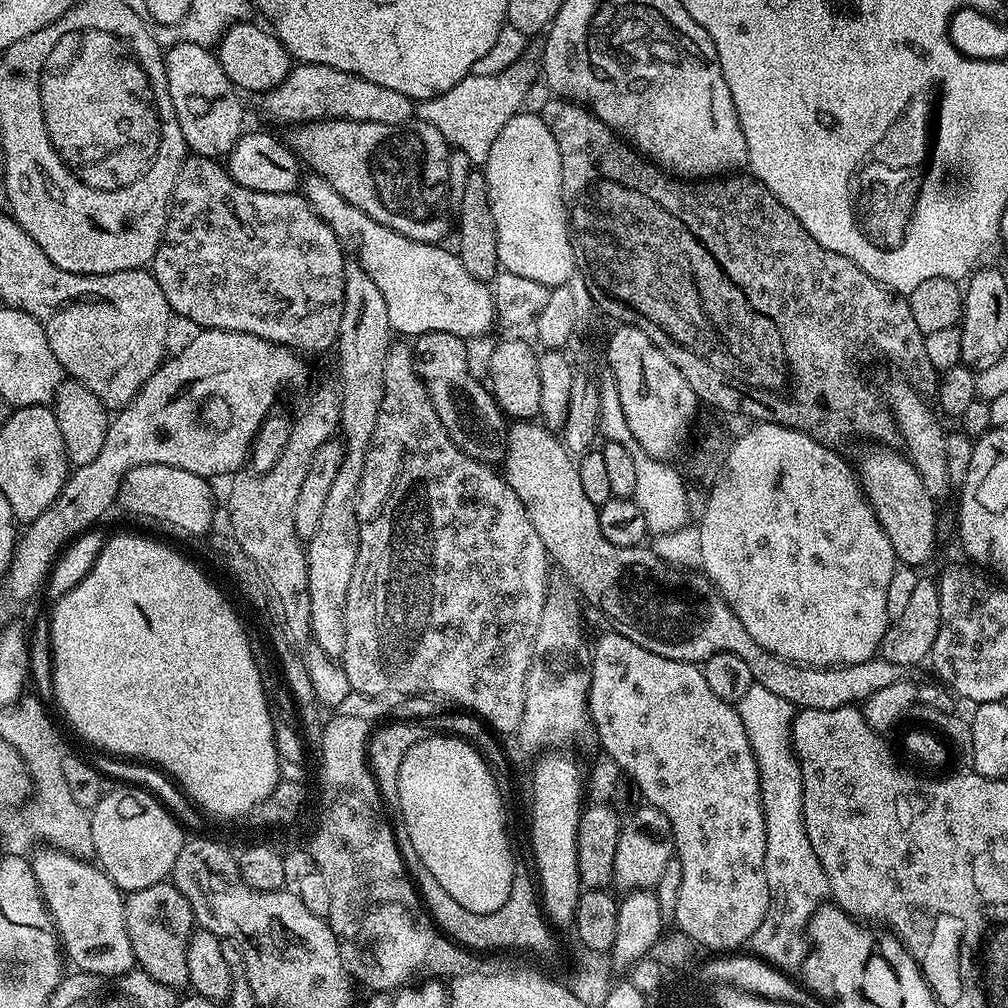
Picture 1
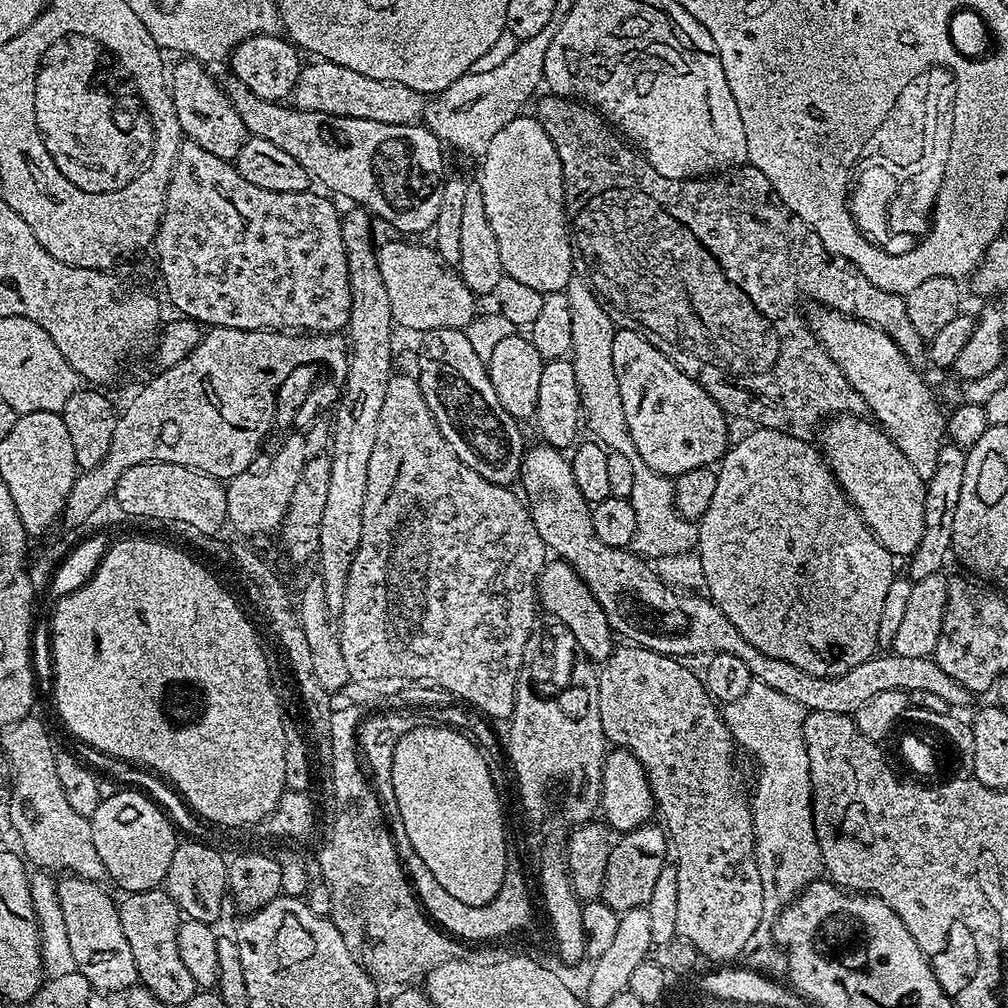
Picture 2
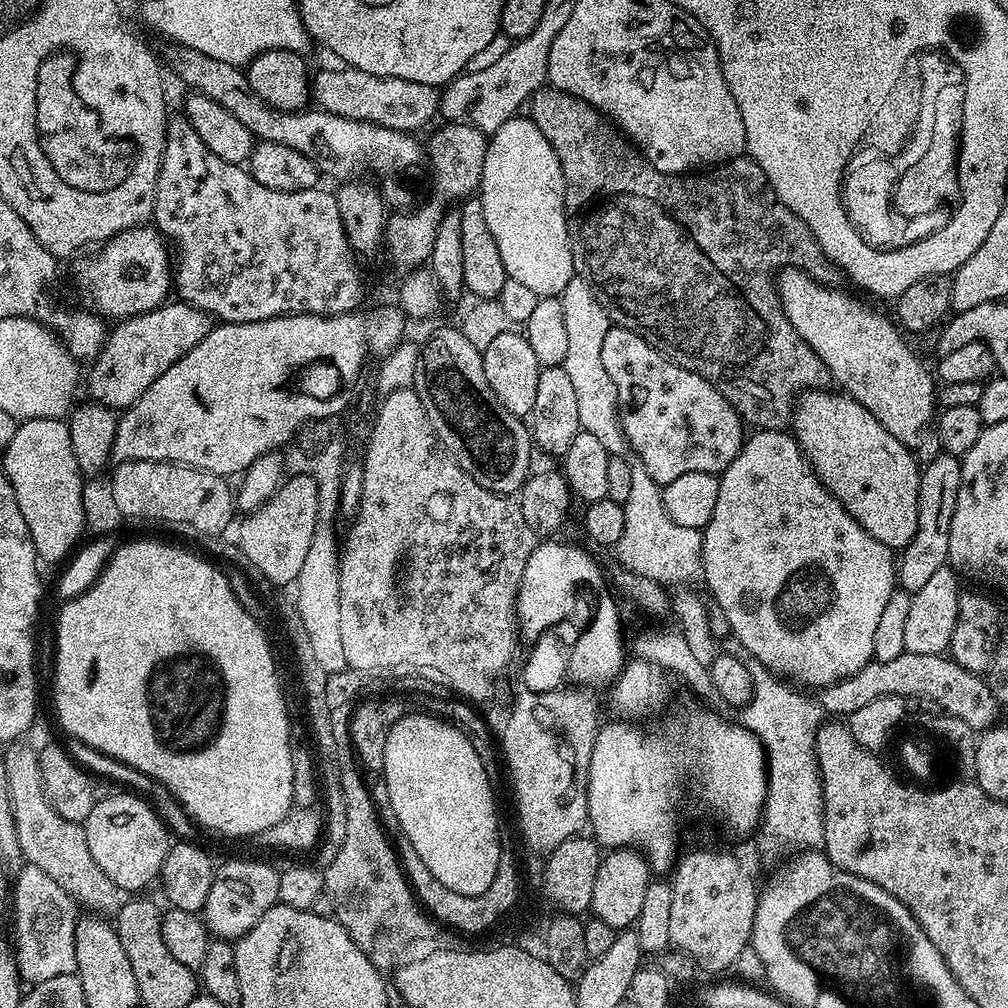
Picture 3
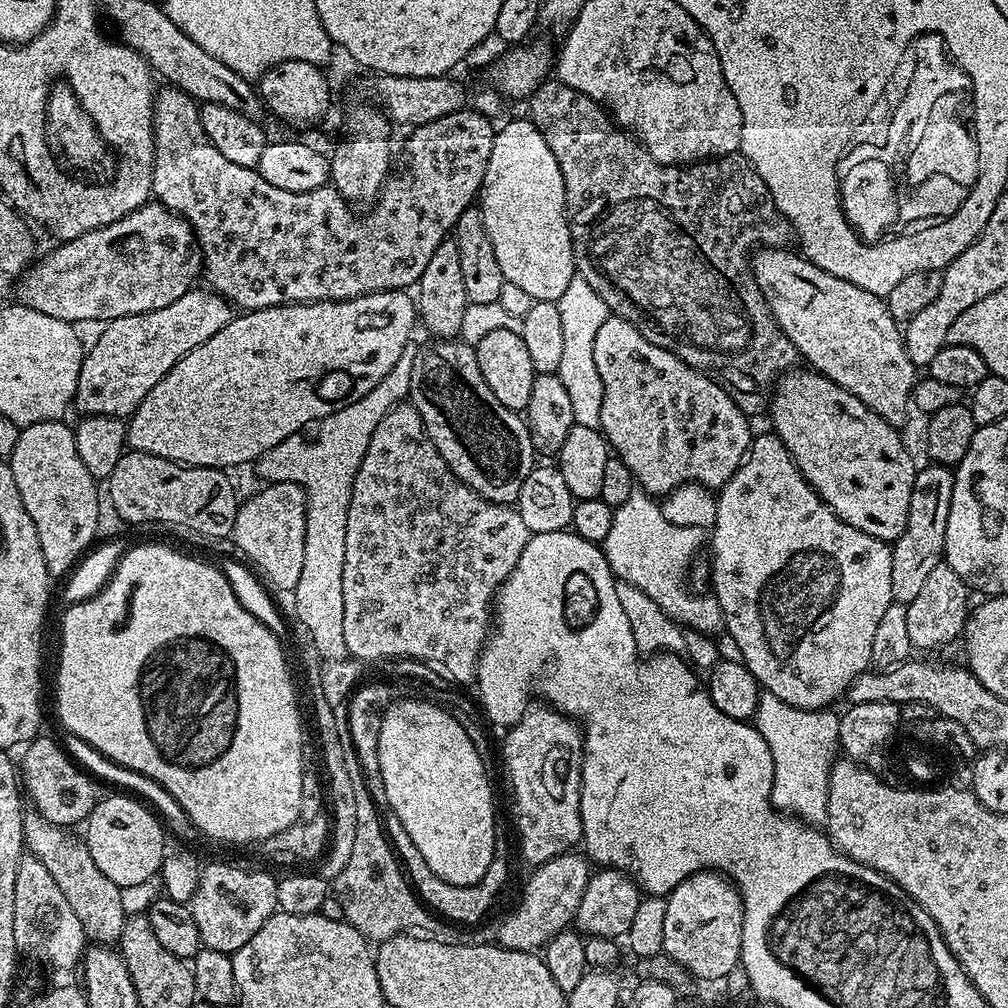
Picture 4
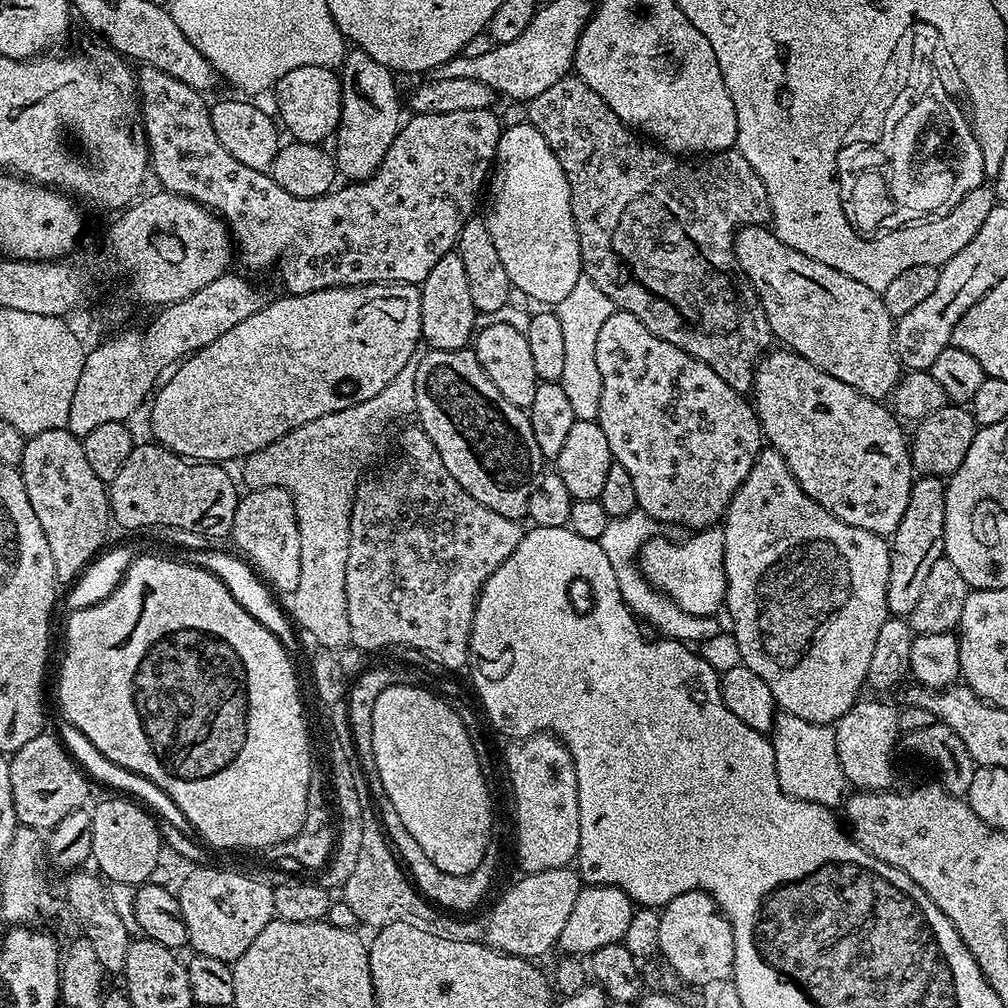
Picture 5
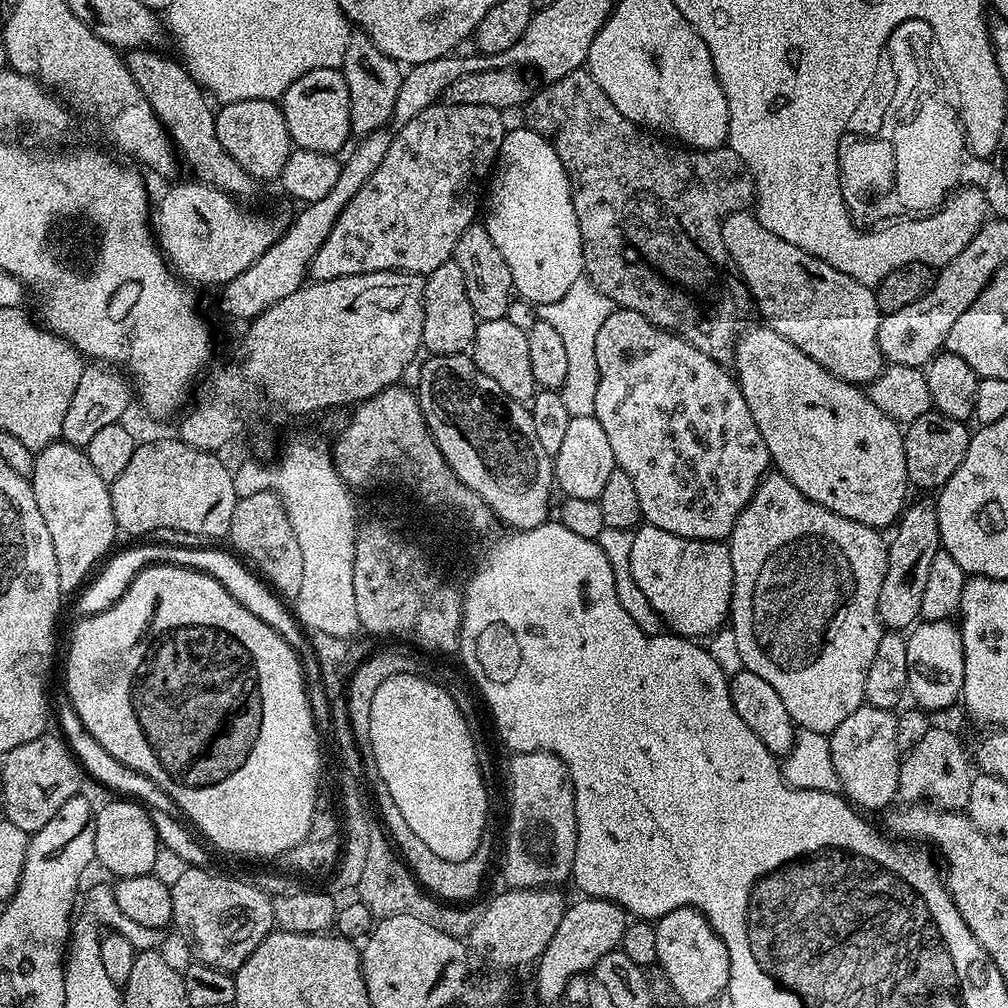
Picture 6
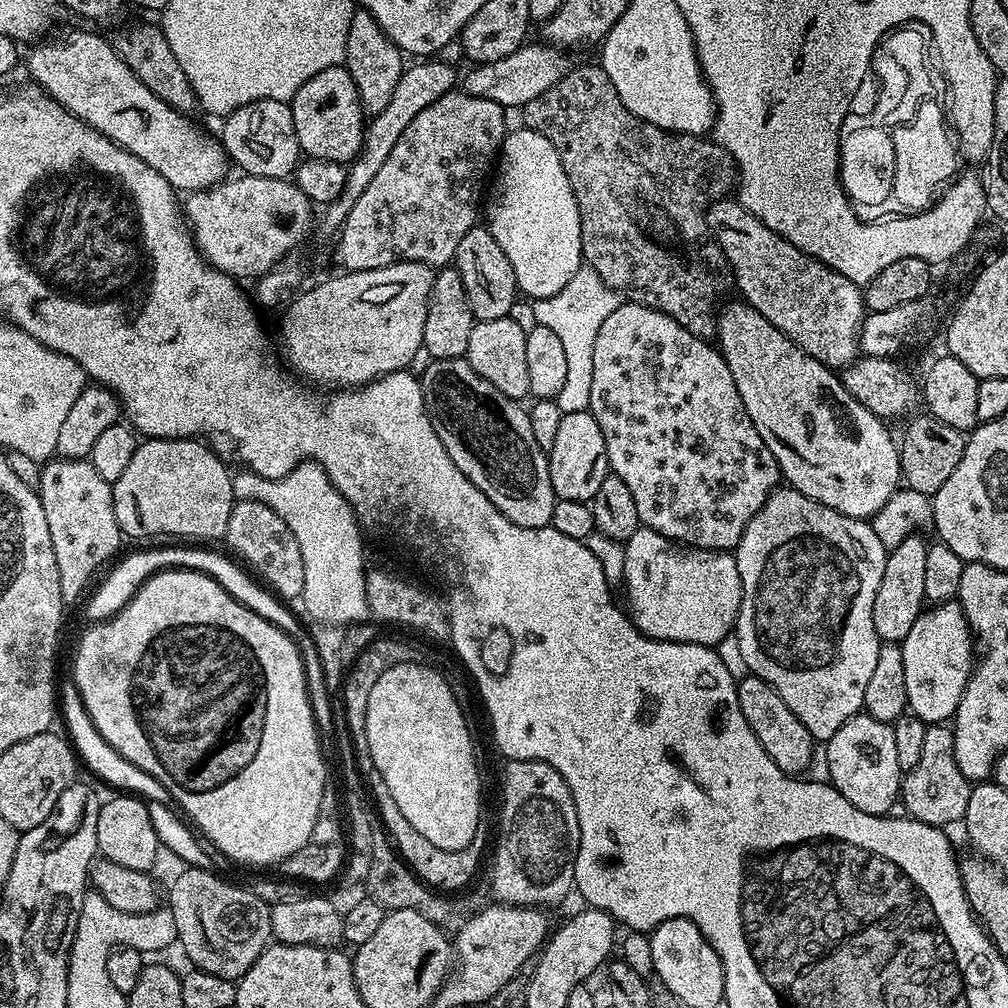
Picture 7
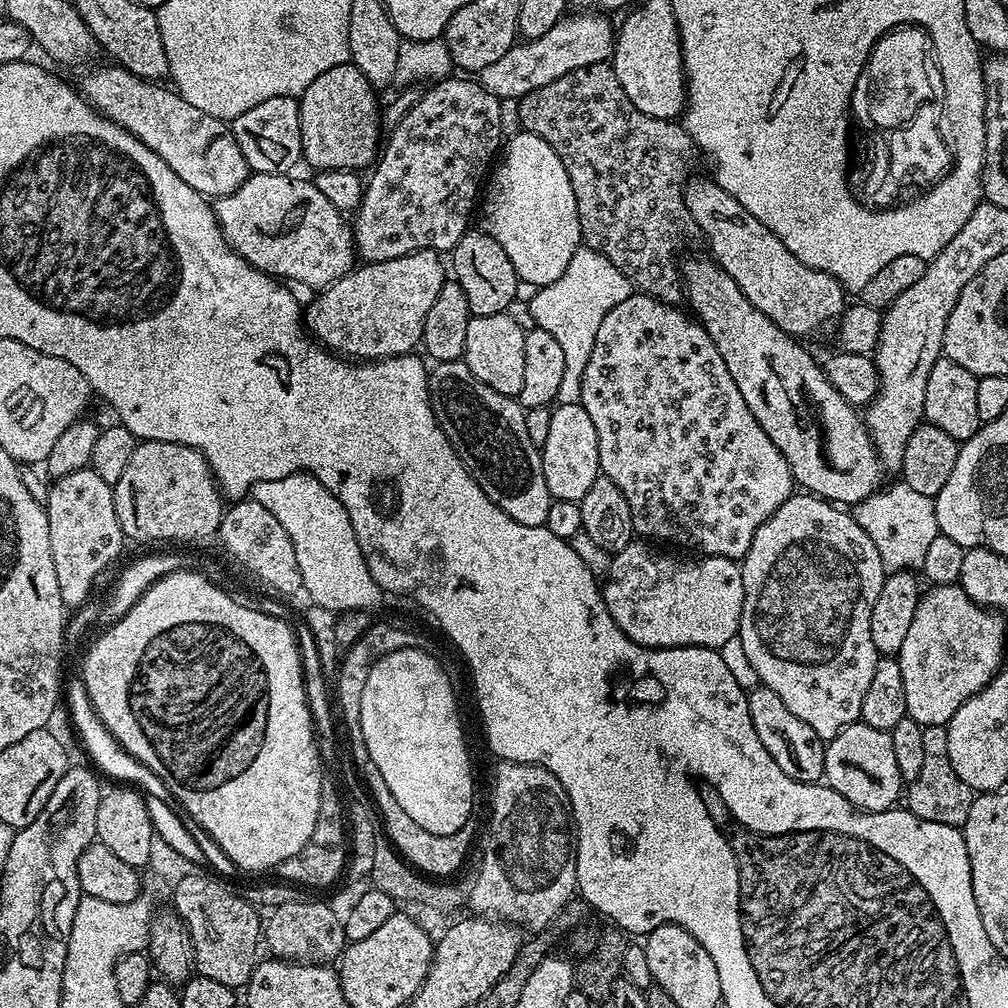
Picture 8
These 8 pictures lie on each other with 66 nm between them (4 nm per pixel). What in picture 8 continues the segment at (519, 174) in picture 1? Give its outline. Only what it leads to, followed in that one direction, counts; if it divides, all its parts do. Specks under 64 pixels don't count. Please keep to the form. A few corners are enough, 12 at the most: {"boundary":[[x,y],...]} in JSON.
{"boundary":[[523,130],[482,196],[482,230],[531,286],[581,247],[562,158]]}

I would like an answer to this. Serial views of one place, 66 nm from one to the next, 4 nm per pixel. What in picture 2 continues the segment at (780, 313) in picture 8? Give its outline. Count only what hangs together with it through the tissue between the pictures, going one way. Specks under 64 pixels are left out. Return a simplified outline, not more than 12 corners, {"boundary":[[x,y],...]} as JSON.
{"boundary":[[823,306],[806,319],[923,480],[946,412],[890,334]]}

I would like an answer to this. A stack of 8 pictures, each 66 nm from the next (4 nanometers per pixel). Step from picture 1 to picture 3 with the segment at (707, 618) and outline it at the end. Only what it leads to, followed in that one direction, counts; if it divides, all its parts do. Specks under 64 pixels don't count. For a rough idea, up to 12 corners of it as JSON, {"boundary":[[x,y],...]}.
{"boundary":[[904,652],[819,689],[847,718],[883,696],[923,698],[977,730],[1002,711],[983,675]]}

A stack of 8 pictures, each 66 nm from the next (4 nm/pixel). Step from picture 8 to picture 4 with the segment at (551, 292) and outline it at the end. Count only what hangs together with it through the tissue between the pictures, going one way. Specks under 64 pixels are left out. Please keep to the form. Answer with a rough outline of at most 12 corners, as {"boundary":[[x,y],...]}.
{"boundary":[[579,274],[558,303],[575,423],[599,428],[594,338],[610,309]]}

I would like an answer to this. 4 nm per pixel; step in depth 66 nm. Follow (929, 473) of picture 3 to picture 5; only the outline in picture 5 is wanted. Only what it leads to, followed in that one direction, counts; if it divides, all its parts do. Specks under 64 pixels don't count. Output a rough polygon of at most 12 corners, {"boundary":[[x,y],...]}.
{"boundary":[[917,475],[890,537],[889,613],[907,618],[944,556],[946,484]]}

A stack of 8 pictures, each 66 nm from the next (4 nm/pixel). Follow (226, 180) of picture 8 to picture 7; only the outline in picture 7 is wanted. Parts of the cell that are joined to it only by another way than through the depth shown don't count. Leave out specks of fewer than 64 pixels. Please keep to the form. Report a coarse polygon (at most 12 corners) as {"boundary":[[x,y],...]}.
{"boundary":[[96,32],[33,43],[29,77],[173,190],[229,175],[219,139]]}

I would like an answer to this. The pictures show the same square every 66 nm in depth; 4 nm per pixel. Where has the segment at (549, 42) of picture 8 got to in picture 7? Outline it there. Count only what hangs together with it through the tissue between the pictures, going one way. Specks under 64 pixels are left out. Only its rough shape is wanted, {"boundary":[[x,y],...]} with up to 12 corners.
{"boundary":[[525,42],[469,67],[463,91],[523,109],[566,75],[559,47]]}

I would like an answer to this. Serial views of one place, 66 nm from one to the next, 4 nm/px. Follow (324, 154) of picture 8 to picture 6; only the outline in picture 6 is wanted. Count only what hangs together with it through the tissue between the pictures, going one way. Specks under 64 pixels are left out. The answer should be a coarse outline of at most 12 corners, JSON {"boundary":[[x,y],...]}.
{"boundary":[[341,69],[310,70],[282,97],[296,148],[336,154],[353,135]]}

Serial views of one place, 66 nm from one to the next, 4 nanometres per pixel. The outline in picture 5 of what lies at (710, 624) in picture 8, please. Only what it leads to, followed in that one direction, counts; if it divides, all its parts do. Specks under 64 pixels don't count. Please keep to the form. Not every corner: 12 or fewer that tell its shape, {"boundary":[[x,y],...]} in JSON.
{"boundary":[[723,527],[685,544],[663,534],[640,551],[640,573],[691,616],[725,607]]}

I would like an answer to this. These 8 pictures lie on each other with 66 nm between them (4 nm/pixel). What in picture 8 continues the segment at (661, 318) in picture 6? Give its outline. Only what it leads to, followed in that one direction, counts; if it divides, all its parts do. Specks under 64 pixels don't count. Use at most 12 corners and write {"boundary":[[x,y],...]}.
{"boundary":[[611,63],[518,101],[562,158],[581,241],[682,300],[696,143]]}

